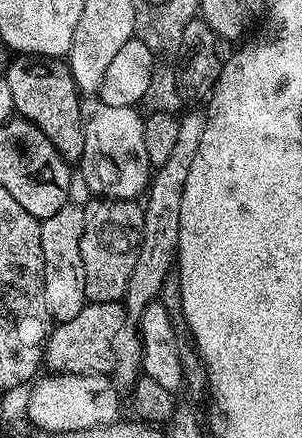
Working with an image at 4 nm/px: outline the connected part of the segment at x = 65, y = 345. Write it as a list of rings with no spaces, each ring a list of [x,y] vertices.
[[[89,302],[71,320],[54,325],[45,344],[44,361],[49,370],[67,374],[104,374],[111,366],[113,341],[125,326],[125,307],[121,302]]]

